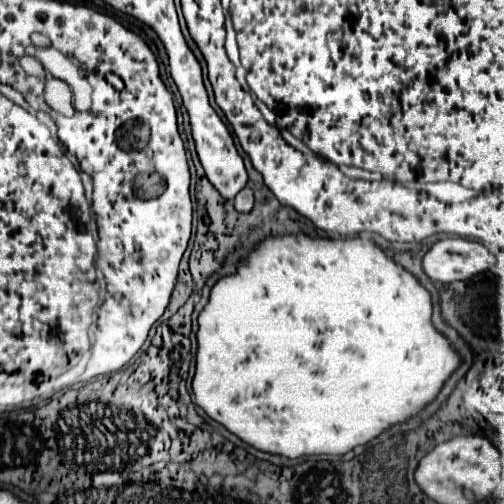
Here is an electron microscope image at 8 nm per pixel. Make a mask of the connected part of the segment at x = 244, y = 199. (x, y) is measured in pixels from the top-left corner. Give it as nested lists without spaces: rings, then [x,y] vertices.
[[[246,187],[244,191],[240,191],[240,193],[236,195],[236,199],[234,199],[234,207],[236,207],[238,211],[248,213],[248,211],[252,209],[252,205],[254,205],[254,193],[252,193],[250,187]]]

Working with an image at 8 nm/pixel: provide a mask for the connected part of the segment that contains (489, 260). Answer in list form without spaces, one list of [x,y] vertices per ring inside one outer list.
[[[448,237],[432,245],[422,265],[432,281],[452,283],[492,269],[496,265],[496,255],[478,241]]]

